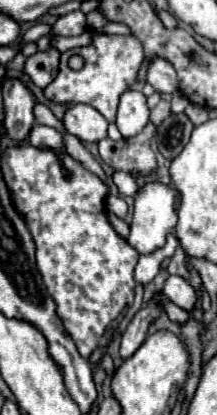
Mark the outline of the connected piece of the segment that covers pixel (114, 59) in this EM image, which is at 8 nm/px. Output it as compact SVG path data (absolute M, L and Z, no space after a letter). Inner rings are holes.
M93 33L93 43L87 47L69 49L61 55L59 61L59 73L57 77L43 89L45 97L59 105L77 105L87 103L93 109L97 109L109 123L115 123L117 117L117 105L123 91L127 91L135 81L139 67L143 65L145 51L139 39L135 37L123 37L123 35L107 35L107 33ZM71 55L81 55L85 59L83 69L73 71L69 69L67 61Z

